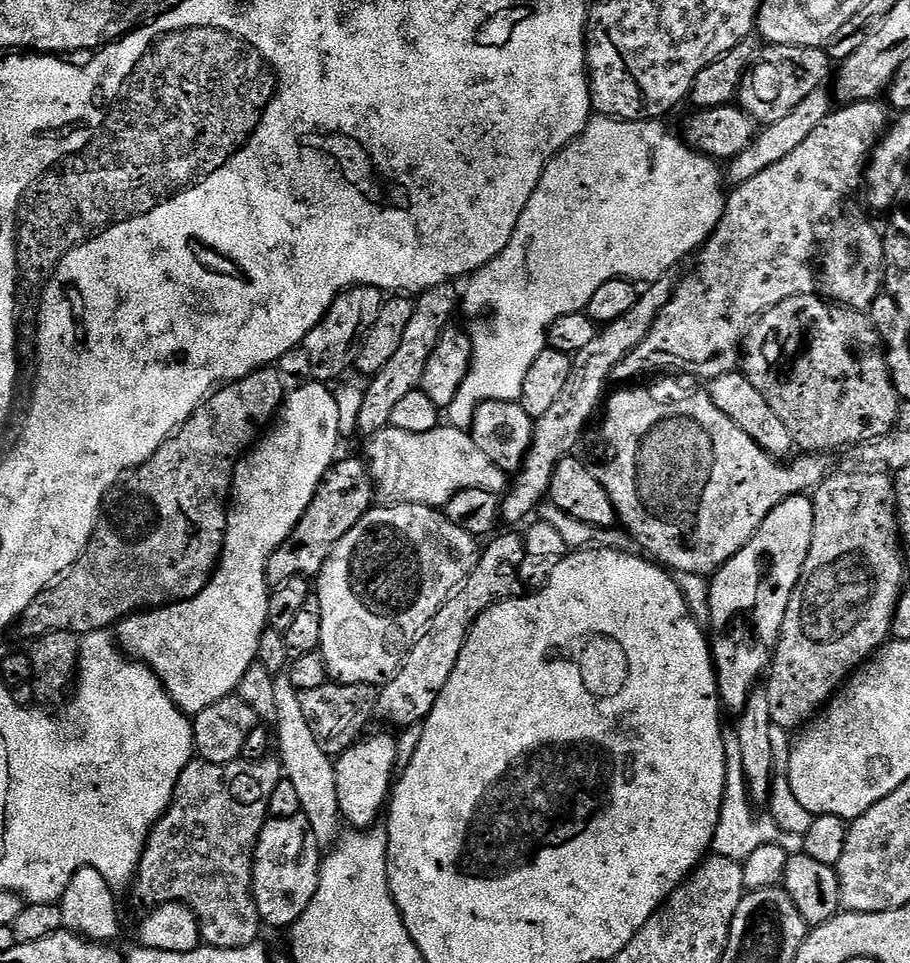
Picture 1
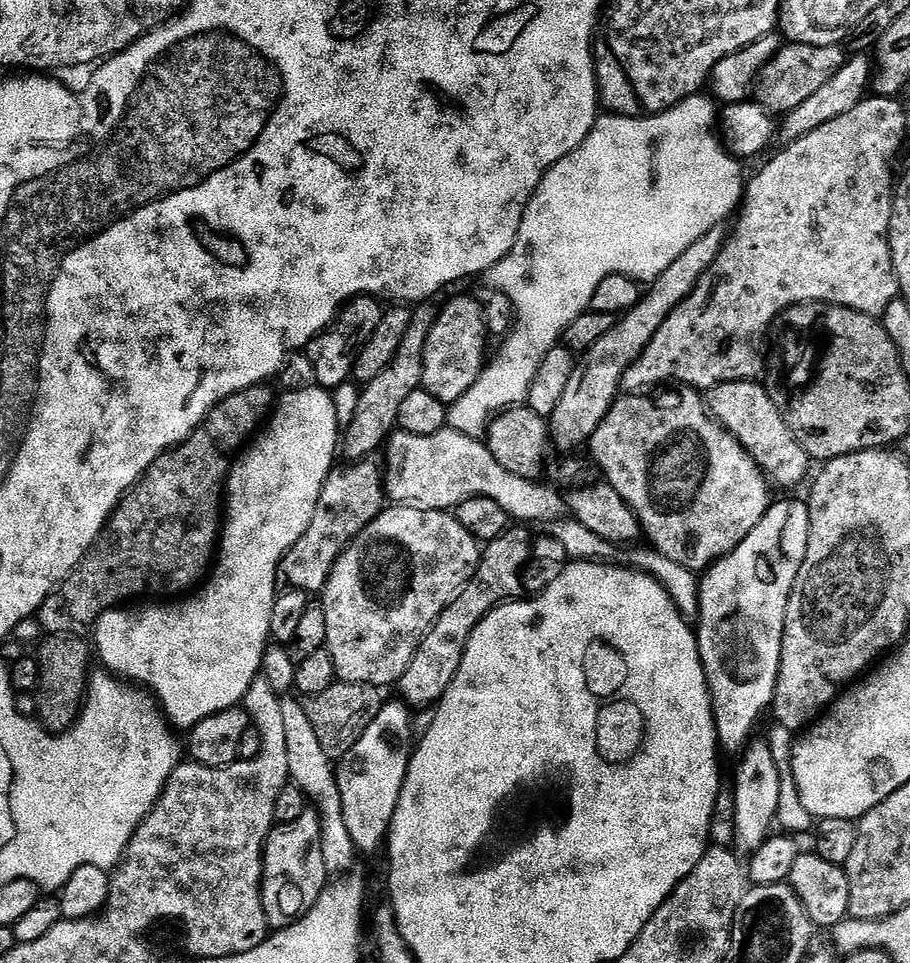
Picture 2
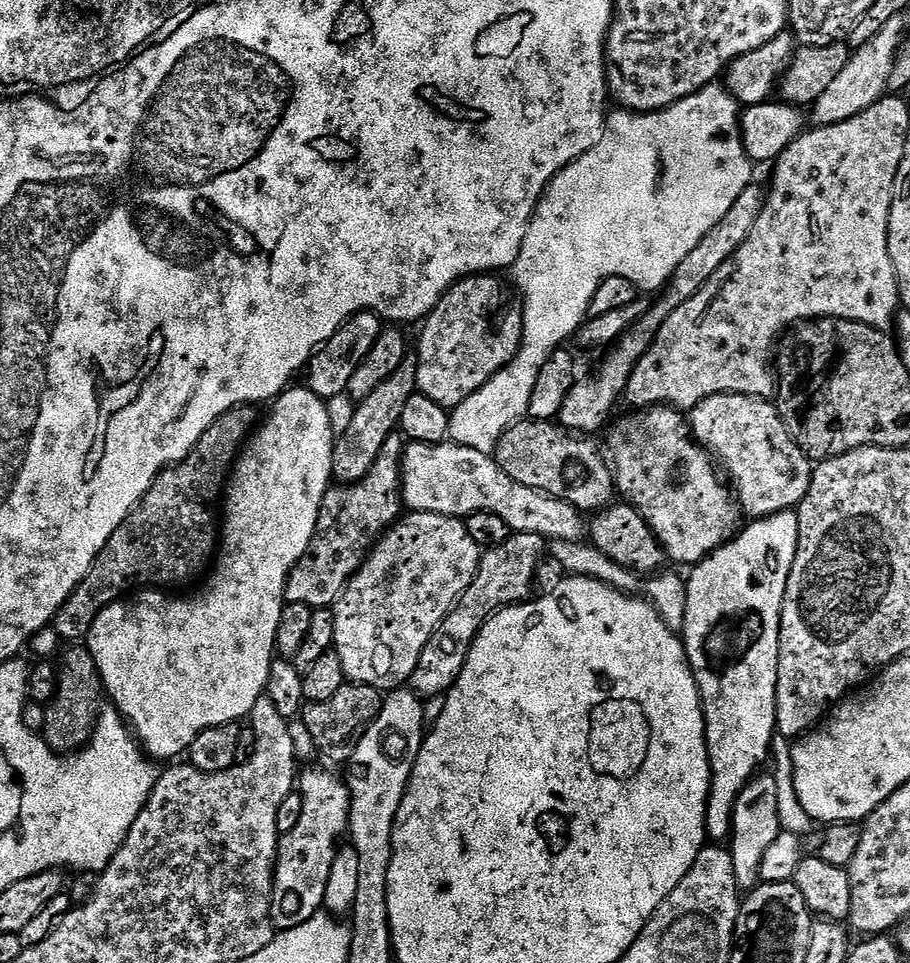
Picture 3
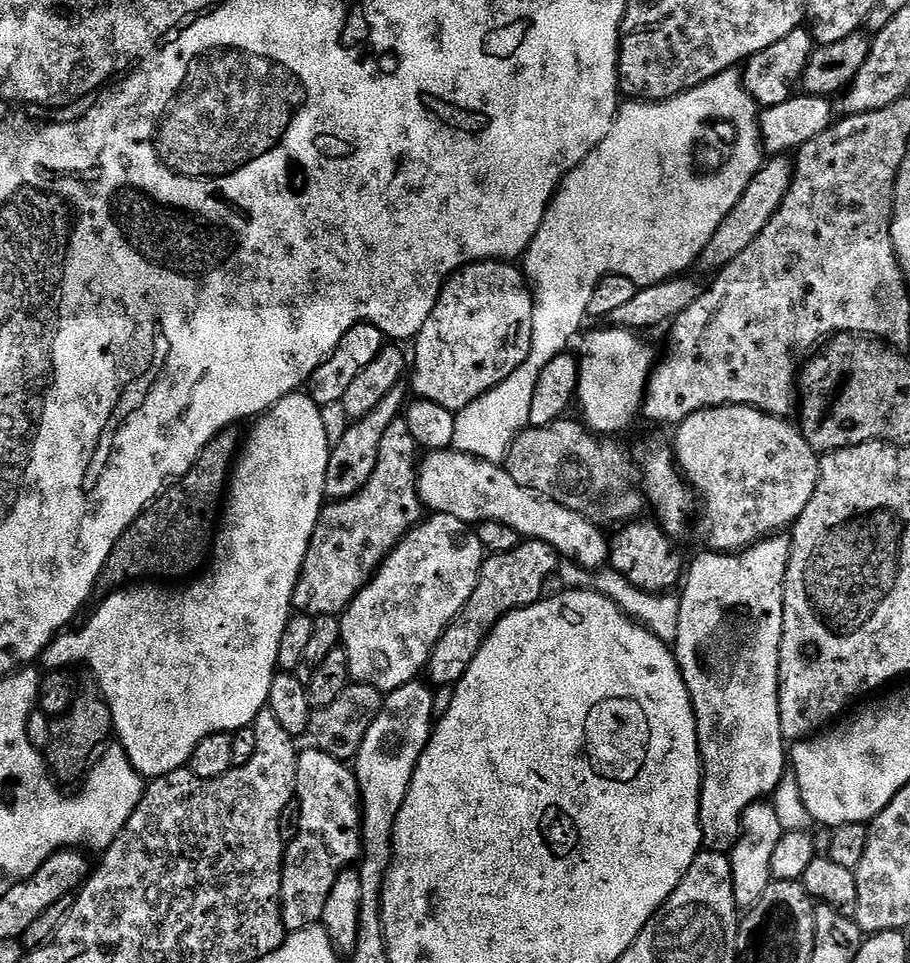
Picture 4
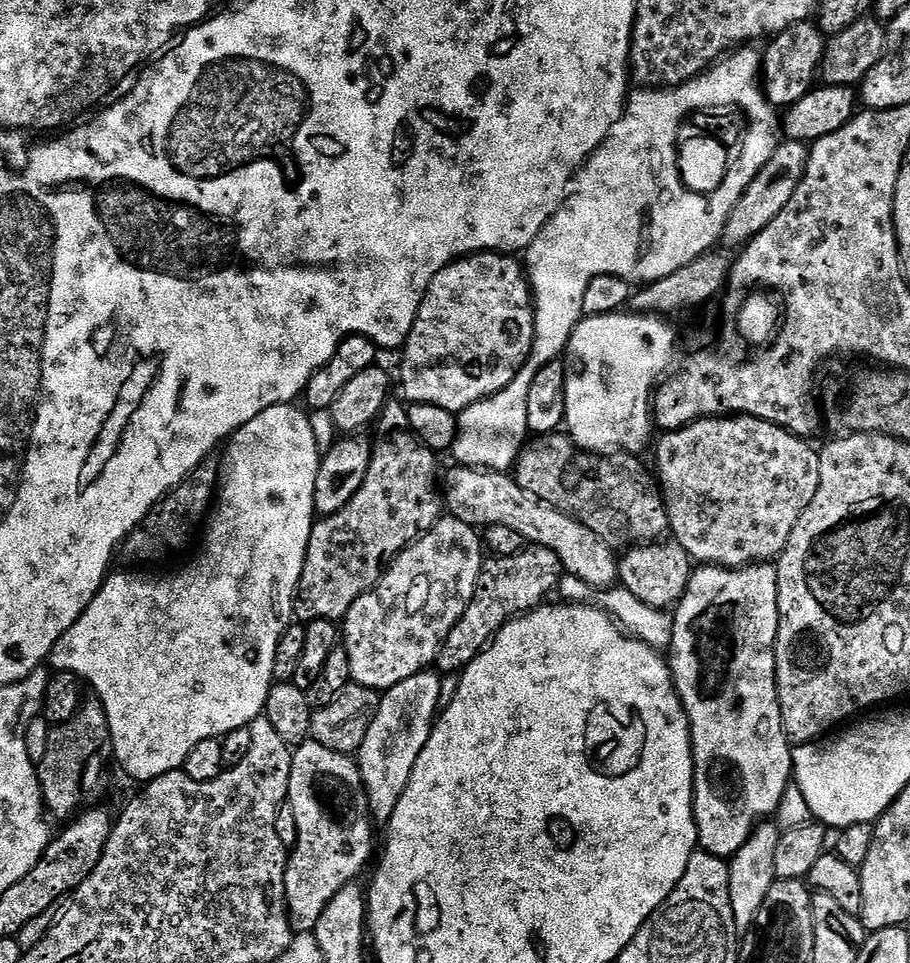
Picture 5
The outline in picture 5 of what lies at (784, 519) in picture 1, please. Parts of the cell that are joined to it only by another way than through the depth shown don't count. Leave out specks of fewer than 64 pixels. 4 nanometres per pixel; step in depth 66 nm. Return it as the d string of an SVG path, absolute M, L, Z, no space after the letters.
M765 562L747 568L697 567L686 586L686 594L674 609L672 621L674 638L670 667L690 726L694 762L692 805L699 847L715 856L731 858L746 846L757 824L775 817L778 802L782 802L782 794L793 779L793 745L782 726L782 710L776 689L776 564Z

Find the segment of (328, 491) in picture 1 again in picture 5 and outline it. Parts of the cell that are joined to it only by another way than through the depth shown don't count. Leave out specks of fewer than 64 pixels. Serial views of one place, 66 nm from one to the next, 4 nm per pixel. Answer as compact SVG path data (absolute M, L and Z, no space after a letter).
M389 399L380 411L379 421L374 428L376 436L372 445L370 470L366 474L366 482L362 482L362 490L358 490L358 494L354 494L354 498L346 502L338 514L317 519L313 523L300 584L296 587L294 616L297 621L343 621L350 606L354 606L362 594L369 592L379 582L386 565L393 564L402 550L406 550L419 536L425 536L442 519L442 484L438 479L441 472L440 464L436 461L439 460L437 453L430 451L412 433L408 408L397 400Z

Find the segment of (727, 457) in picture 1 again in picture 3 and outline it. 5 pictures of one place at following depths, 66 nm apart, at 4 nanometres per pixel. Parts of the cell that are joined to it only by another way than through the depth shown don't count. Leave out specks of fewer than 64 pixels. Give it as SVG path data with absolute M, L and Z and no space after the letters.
M657 406L629 413L629 416L622 417L620 421L617 419L607 429L606 452L610 457L616 491L638 510L638 514L642 514L642 518L646 518L671 563L673 560L676 564L695 566L737 535L742 521L742 509L737 497L722 479L712 453L693 436L689 417L683 411L671 406Z

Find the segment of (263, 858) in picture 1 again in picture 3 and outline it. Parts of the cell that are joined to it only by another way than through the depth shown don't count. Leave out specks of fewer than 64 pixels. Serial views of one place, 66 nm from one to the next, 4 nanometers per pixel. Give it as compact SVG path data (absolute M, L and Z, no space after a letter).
M308 768L299 773L298 791L302 799L302 818L298 818L298 826L294 830L283 833L276 846L276 873L272 879L272 922L277 929L283 930L302 926L311 916L324 908L326 882L330 878L330 866L334 866L337 848L341 847L348 830L350 814L350 797L348 785L332 772L323 772L320 768Z

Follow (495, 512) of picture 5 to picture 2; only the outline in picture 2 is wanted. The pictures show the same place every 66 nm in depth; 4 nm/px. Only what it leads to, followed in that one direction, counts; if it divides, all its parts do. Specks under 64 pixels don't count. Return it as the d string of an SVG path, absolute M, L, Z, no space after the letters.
M447 426L438 430L438 434L425 436L397 430L388 437L383 456L384 491L387 499L398 508L447 512L481 496L492 498L502 506L502 510L506 510L509 518L528 526L547 526L553 520L563 520L568 516L563 495L547 488L544 482L518 478L502 470L483 439L455 432Z

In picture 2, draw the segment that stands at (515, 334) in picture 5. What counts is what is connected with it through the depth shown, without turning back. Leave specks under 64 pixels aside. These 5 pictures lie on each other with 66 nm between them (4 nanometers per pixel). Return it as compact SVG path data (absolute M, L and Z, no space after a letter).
M456 296L449 302L448 305L445 306L445 308L441 307L439 309L439 312L436 315L436 322L430 330L430 334L426 338L426 354L424 355L424 365L422 366L422 386L430 394L434 394L434 398L438 398L443 402L443 404L451 406L458 398L462 398L462 394L466 394L466 390L470 390L470 386L474 386L474 382L478 382L478 378L482 374L482 370L484 369L484 365L489 359L489 356L490 348L488 352L488 324L484 321L483 306L480 305L479 302L472 296Z

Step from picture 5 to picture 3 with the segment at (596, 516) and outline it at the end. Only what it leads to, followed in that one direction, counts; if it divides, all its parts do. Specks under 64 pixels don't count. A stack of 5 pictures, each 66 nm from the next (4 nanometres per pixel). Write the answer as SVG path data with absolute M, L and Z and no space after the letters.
M525 418L504 431L496 447L494 459L506 475L514 478L514 482L545 492L548 496L557 496L560 500L579 508L581 513L592 514L597 510L607 509L617 495L609 457L605 449L601 445L599 448L592 440L595 439L591 435L569 432L567 428L561 428L559 423L550 420Z

